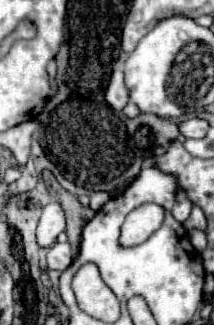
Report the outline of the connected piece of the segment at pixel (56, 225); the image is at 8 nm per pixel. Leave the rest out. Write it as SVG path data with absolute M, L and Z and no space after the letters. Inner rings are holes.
M52 201L44 207L42 211L42 217L38 221L38 229L36 229L36 235L38 235L38 245L40 247L50 247L56 243L56 237L64 231L66 227L66 221L64 221L64 211L62 207Z

